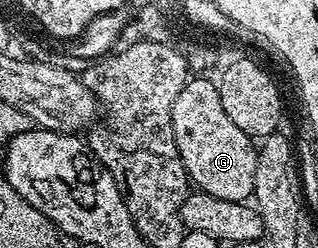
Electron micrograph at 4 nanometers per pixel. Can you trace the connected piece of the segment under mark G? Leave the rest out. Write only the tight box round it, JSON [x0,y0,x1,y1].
[172,78,257,201]

